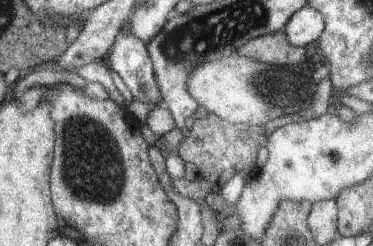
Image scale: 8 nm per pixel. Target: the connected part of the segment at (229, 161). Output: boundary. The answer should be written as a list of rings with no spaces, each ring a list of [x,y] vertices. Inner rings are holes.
[[[210,113],[207,117],[195,119],[188,124],[185,137],[178,146],[178,155],[185,163],[195,164],[199,176],[211,184],[211,192],[219,194],[222,192],[222,187],[235,174],[245,179],[247,171],[252,174],[257,169],[258,151],[266,145],[271,133],[278,127],[295,121],[297,121],[297,116],[291,114],[273,118],[265,125],[253,127],[253,125],[243,125],[243,123],[231,123],[221,119],[215,113]]]

